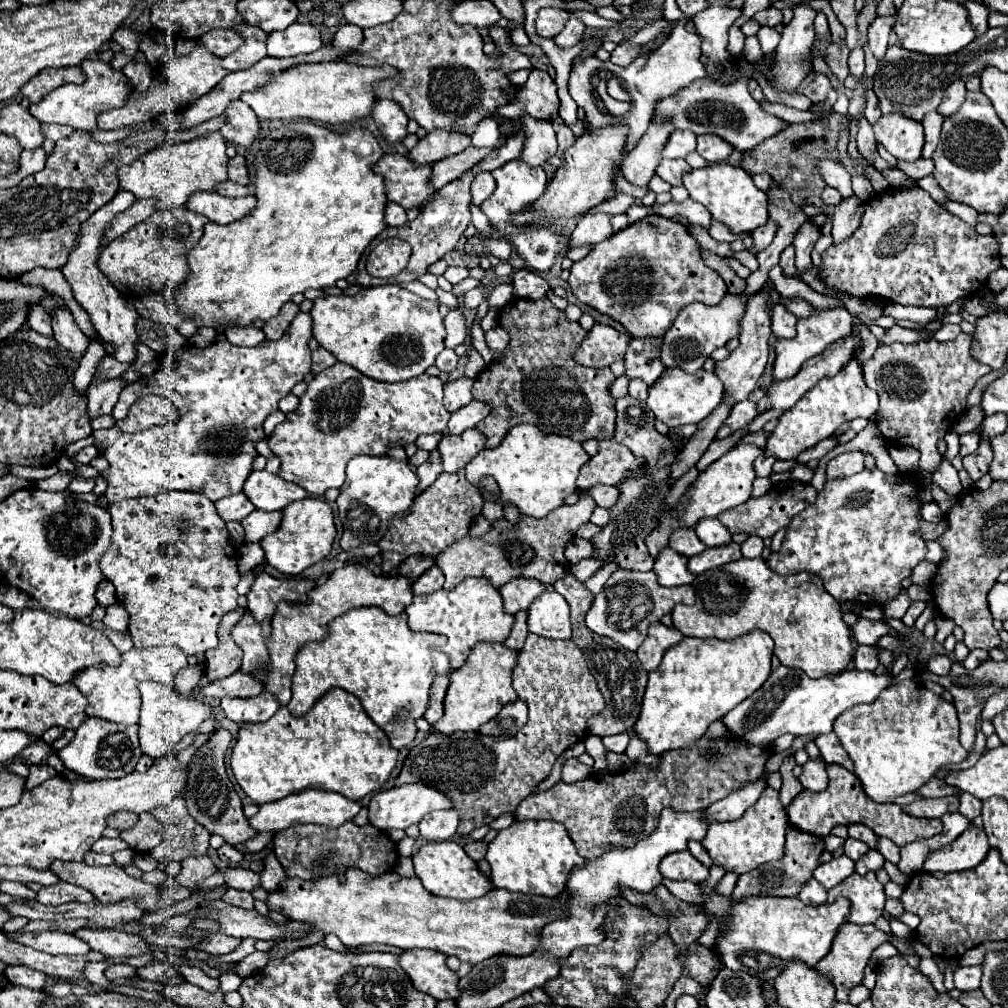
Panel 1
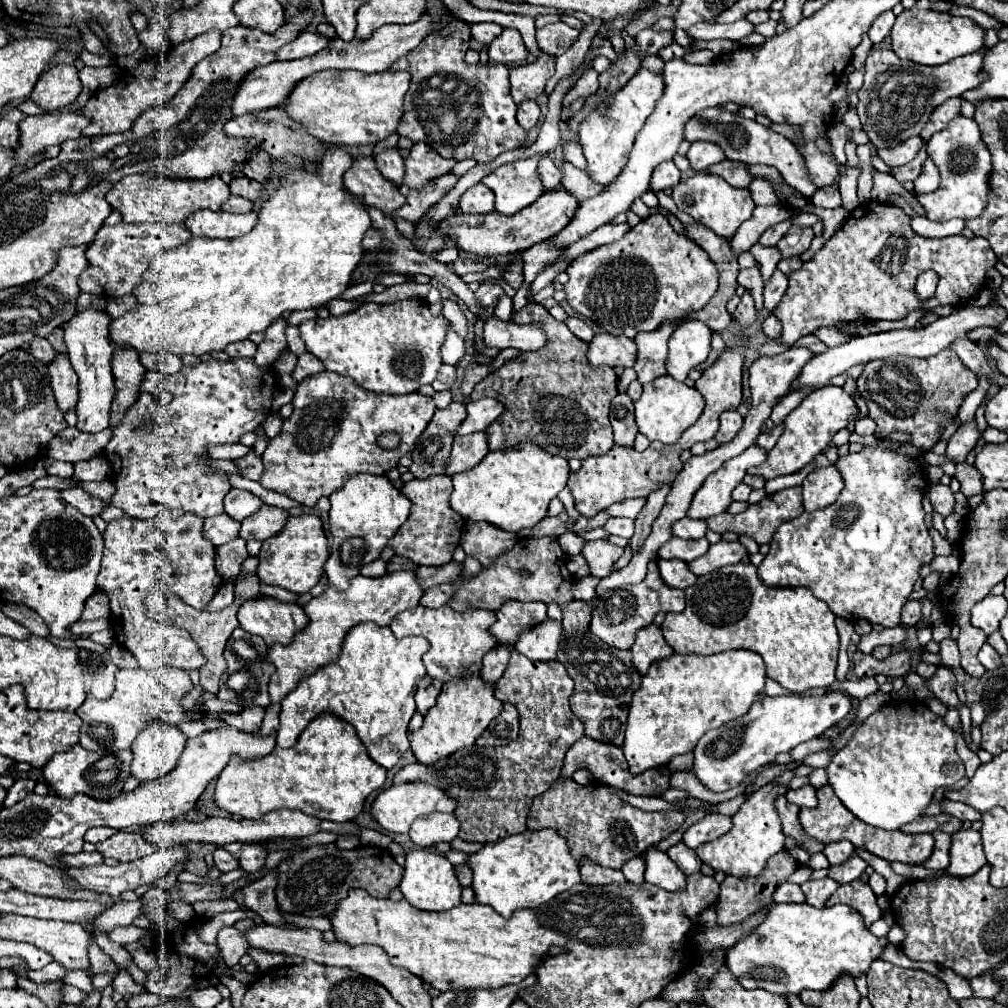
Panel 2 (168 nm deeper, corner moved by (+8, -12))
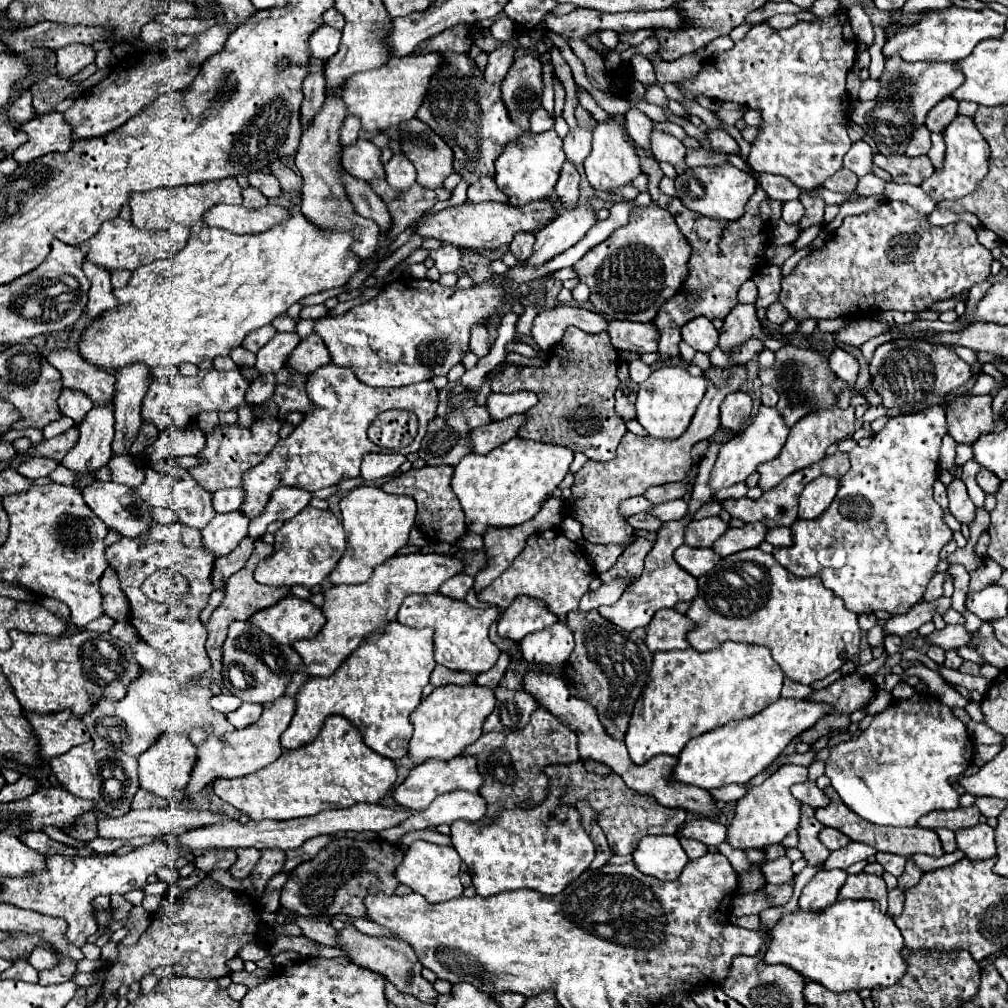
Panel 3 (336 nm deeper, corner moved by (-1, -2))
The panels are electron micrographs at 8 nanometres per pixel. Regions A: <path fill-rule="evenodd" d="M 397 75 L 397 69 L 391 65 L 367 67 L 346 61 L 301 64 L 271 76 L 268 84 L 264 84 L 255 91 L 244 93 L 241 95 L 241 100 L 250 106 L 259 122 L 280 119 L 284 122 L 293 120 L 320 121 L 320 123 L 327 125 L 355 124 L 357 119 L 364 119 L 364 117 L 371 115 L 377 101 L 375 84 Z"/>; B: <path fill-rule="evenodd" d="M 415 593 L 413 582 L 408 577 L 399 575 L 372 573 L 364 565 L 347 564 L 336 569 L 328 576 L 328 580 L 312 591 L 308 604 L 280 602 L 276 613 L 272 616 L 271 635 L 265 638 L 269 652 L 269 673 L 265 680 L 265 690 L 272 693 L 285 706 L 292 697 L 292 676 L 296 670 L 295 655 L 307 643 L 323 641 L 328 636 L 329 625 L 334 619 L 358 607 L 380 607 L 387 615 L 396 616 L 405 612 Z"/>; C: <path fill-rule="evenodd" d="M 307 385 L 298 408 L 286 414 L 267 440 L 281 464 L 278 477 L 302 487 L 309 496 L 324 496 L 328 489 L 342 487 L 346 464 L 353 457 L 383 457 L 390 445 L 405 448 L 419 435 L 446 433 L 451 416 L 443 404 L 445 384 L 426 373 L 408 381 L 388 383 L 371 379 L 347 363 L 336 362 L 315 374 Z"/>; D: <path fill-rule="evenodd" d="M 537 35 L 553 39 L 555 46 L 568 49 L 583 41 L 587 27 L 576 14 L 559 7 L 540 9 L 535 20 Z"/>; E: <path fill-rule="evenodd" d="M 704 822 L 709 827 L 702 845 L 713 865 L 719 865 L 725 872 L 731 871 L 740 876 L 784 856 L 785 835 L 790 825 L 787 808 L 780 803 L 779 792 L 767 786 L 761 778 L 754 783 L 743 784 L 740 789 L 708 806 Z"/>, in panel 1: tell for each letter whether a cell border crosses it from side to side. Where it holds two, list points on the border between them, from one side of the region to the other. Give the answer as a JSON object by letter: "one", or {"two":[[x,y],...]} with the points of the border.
{"A":"one","B":"one","C":"one","D":{"two":[[570,13],[563,29],[552,38]]},"E":{"two":[[767,786],[740,818],[709,824]]}}

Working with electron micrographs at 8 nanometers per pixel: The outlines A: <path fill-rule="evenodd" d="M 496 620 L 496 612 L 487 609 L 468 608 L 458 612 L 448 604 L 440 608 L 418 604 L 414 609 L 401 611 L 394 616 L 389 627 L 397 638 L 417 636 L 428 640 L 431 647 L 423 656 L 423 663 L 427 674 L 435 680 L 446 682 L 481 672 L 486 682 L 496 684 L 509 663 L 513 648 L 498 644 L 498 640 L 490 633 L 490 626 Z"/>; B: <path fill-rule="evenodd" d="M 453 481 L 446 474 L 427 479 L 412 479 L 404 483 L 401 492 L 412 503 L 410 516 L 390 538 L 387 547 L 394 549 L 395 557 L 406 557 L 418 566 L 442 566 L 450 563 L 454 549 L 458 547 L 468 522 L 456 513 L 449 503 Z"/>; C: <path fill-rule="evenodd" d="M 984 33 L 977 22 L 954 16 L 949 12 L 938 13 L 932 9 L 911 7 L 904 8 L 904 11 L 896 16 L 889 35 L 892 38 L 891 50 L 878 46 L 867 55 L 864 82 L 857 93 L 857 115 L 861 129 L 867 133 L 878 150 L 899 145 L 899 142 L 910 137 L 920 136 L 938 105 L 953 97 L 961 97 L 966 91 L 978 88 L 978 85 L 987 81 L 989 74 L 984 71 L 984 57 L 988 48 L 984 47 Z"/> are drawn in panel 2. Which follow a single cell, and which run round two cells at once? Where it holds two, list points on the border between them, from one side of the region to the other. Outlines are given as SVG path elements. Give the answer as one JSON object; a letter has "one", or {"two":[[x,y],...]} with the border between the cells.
{"A":{"two":[[498,644],[493,646],[482,657],[481,671]]},"B":"one","C":{"two":[[983,46],[936,65],[903,59],[890,50]]}}

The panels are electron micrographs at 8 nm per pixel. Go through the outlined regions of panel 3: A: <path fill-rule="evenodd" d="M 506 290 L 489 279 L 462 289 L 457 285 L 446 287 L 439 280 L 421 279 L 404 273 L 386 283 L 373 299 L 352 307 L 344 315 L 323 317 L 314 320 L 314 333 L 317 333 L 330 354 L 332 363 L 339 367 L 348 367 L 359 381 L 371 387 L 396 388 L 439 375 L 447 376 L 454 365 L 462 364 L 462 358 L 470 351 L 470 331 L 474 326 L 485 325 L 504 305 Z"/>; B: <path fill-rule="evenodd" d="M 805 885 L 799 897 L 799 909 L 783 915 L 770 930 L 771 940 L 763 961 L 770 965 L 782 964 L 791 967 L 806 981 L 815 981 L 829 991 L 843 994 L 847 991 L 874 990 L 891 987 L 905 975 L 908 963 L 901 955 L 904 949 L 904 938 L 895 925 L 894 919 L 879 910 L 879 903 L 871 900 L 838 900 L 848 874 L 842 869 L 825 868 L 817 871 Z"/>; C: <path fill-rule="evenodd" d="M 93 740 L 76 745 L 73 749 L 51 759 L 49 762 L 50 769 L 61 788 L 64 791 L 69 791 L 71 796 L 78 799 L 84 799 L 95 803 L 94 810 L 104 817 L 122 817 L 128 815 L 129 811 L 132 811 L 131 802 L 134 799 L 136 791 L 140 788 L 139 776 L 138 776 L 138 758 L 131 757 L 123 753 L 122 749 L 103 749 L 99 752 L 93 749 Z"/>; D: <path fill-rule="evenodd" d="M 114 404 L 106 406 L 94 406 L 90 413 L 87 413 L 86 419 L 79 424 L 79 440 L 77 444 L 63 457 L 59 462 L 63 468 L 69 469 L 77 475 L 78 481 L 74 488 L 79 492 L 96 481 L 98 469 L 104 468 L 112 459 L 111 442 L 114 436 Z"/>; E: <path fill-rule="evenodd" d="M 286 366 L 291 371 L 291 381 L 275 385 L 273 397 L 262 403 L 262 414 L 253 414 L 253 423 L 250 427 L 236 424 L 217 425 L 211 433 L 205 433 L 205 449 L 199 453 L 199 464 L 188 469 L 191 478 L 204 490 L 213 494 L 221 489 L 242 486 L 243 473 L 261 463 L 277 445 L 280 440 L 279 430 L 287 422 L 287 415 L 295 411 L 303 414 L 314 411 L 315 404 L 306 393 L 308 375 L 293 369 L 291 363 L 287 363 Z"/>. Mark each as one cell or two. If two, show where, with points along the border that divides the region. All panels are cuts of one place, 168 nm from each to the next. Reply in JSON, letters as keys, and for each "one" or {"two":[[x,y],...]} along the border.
{"A":"one","B":{"two":[[838,900],[819,911],[809,911],[800,908]]},"C":"one","D":"one","E":"one"}

